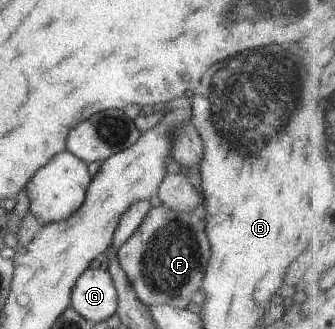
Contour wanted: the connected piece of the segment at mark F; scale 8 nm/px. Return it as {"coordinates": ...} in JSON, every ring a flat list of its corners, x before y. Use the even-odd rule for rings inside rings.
{"coordinates":[[204,205,183,213,152,206,136,232,118,248,118,264,128,276,138,300,147,307,156,304,188,309,190,296,200,288,204,266,210,258,210,242,206,236]]}

